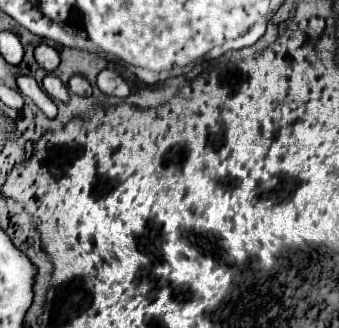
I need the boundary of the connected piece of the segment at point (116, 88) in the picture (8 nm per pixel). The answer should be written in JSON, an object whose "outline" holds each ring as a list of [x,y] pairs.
{"outline":[[[100,71],[96,85],[104,95],[112,95],[112,97],[126,97],[130,93],[124,79],[114,71]]]}

